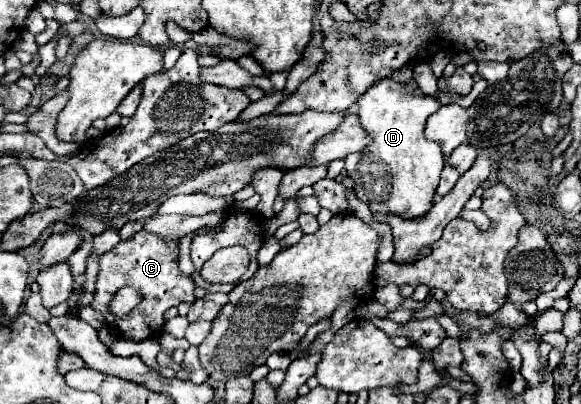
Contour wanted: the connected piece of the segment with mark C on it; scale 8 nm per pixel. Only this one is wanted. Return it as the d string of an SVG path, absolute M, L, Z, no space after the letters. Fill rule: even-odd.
M140 230L132 240L120 242L114 250L100 256L100 272L96 280L96 294L92 308L98 310L106 324L114 328L120 338L142 342L148 338L158 338L164 326L164 312L170 306L178 306L180 302L194 302L194 282L190 276L184 276L178 268L178 242L166 242L158 234ZM132 286L142 296L142 302L128 314L128 318L112 318L112 312L108 310L112 296L116 290Z

